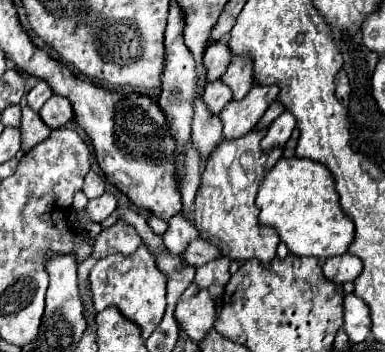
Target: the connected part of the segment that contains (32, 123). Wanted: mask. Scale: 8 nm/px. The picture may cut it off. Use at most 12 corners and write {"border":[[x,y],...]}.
{"border":[[23,106],[21,150],[27,152],[51,134],[51,128]]}

